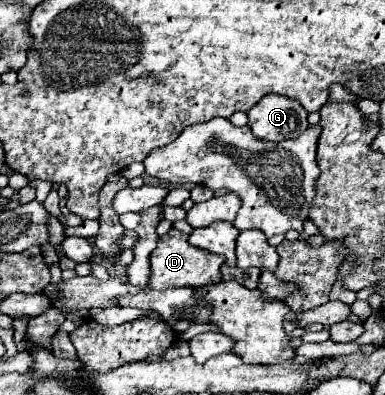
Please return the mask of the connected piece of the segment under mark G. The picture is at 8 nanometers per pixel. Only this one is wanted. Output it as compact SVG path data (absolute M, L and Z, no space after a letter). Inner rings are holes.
M264 95L248 111L248 127L258 139L296 139L308 129L306 117L308 113L298 99L282 95Z

